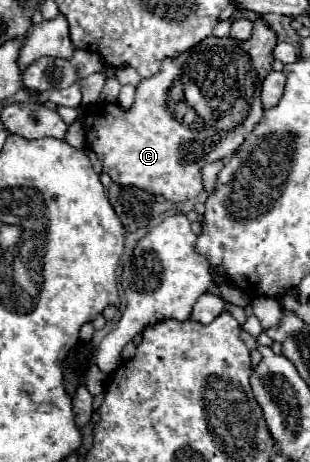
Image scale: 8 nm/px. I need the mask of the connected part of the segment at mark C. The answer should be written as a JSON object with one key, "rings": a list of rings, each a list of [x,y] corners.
{"rings":[[[260,16],[254,20],[252,36],[248,40],[208,36],[184,54],[164,58],[158,74],[140,80],[136,100],[128,110],[122,110],[116,102],[98,102],[86,108],[86,144],[102,160],[104,172],[120,186],[136,186],[154,196],[164,196],[170,202],[196,198],[204,190],[202,168],[214,160],[234,154],[234,150],[238,150],[238,146],[260,122],[264,114],[260,90],[266,74],[272,70],[272,50],[276,42],[278,34]]]}

